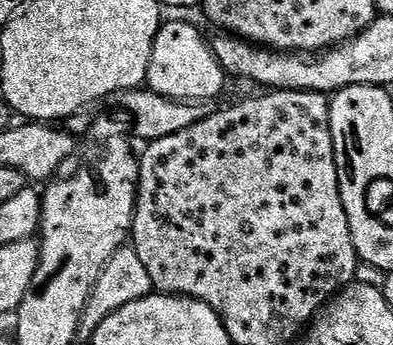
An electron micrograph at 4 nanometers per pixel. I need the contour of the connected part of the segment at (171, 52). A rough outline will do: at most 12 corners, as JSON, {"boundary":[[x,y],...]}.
{"boundary":[[162,22],[147,87],[213,101],[227,82],[210,40]]}

